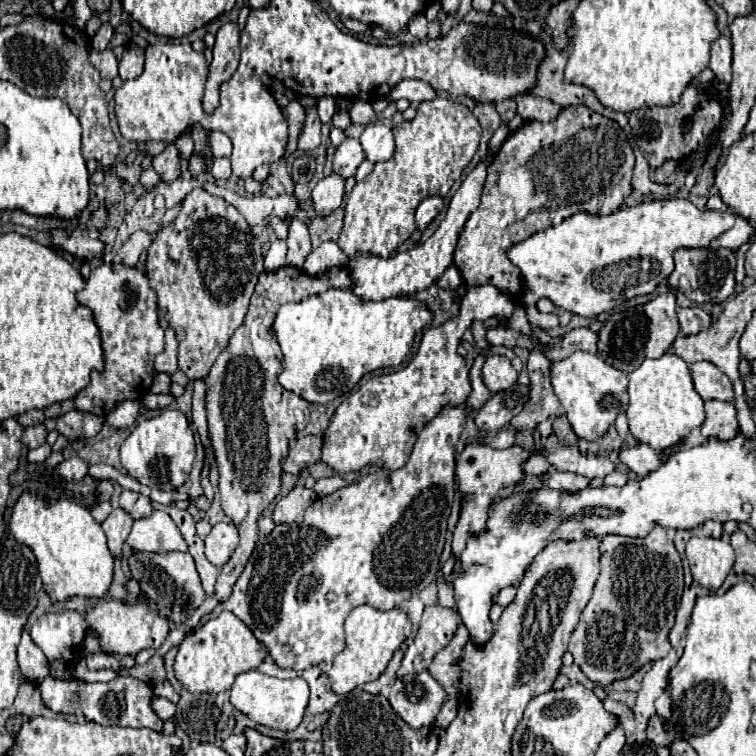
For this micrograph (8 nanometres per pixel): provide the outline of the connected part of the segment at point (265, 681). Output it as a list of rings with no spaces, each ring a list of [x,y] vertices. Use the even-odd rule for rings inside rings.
[[[249,670],[239,674],[235,678],[235,684],[231,686],[231,704],[239,712],[249,716],[253,722],[269,726],[273,730],[295,730],[303,718],[307,700],[309,700],[309,686],[303,678],[279,680],[265,676],[259,670]]]

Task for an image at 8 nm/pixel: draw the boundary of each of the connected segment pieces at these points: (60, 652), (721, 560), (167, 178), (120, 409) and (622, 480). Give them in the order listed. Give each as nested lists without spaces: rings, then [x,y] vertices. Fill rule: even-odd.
[[[63,610],[43,614],[29,628],[29,634],[49,660],[59,658],[63,662],[69,662],[86,630],[85,618],[79,612]]]
[[[693,536],[687,542],[687,560],[693,580],[709,590],[717,590],[731,572],[735,556],[729,540]]]
[[[173,144],[167,146],[167,150],[163,150],[161,154],[153,156],[153,168],[155,172],[159,174],[159,178],[163,182],[173,182],[181,176],[181,170],[179,170],[179,154],[177,154],[177,148]]]
[[[127,400],[127,402],[119,402],[119,406],[115,406],[115,410],[111,410],[111,414],[105,416],[105,422],[113,428],[127,428],[131,426],[137,416],[139,416],[139,402],[137,400]]]
[[[615,470],[613,474],[609,474],[605,480],[603,480],[603,486],[617,486],[622,487],[627,484],[627,480],[629,480],[629,476],[625,474],[625,472],[619,472],[619,470]]]

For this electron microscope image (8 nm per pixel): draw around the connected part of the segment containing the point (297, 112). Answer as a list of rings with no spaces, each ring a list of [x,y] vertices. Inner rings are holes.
[[[299,100],[289,102],[289,106],[285,108],[285,118],[287,118],[287,124],[289,124],[289,142],[287,142],[283,160],[287,160],[289,156],[295,154],[295,150],[297,150],[297,140],[299,140],[299,134],[301,134],[301,130],[303,130],[305,110],[301,108]]]

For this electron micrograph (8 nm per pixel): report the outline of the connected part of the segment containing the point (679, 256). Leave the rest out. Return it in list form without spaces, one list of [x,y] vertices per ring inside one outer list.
[[[679,248],[675,250],[673,254],[673,260],[675,260],[675,270],[673,274],[669,276],[669,284],[673,288],[679,288],[679,278],[685,276],[691,284],[691,290],[687,292],[687,298],[693,300],[693,302],[723,302],[727,300],[731,294],[733,294],[733,288],[735,288],[735,254],[727,248],[717,248],[717,250],[711,250],[711,248]]]

